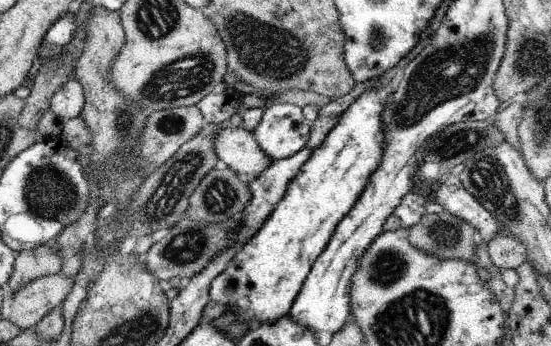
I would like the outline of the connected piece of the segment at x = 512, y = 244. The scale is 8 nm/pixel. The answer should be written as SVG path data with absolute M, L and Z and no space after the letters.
M501 232L488 242L489 256L499 271L517 269L527 260L527 248L512 235Z

